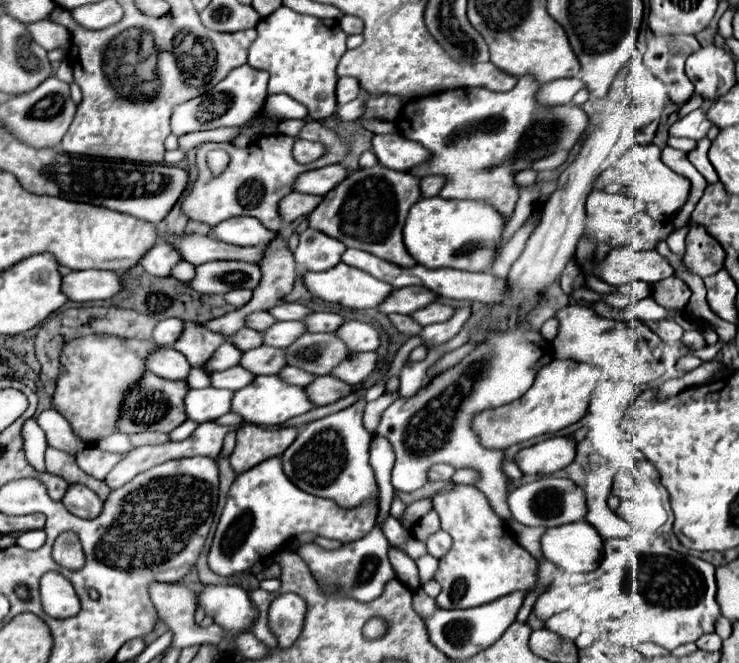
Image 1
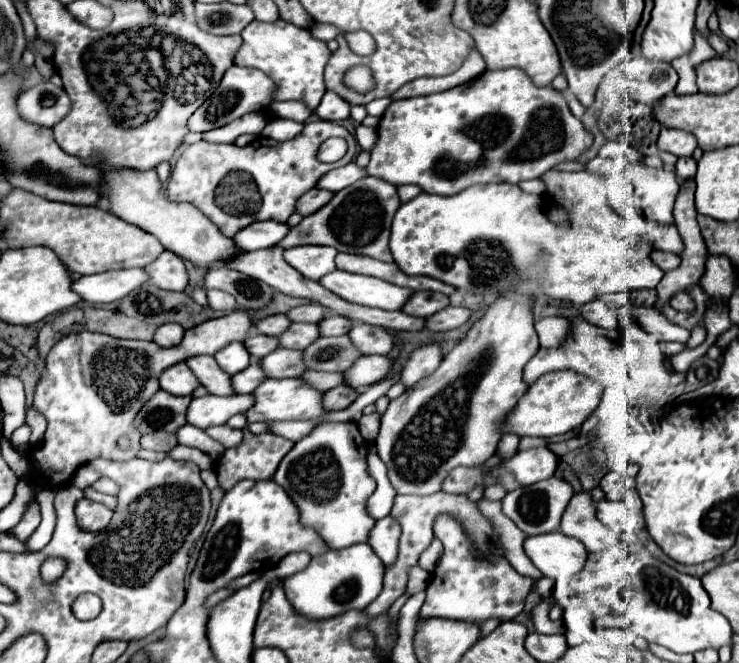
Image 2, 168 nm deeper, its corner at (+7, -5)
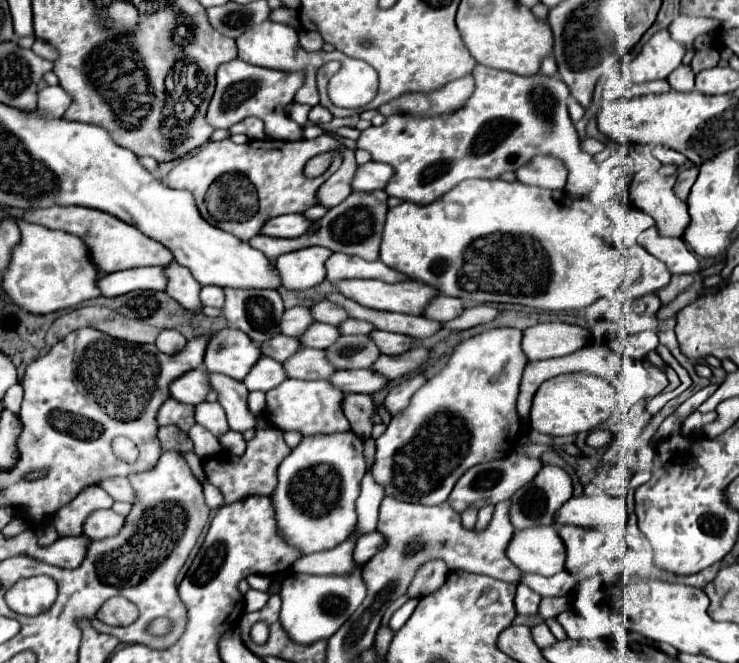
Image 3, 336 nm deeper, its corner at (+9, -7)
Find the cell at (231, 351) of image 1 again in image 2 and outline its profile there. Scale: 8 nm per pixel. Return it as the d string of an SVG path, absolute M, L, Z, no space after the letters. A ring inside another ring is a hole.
M234 341L232 345L226 345L226 347L220 349L214 357L216 357L218 365L220 365L228 375L240 373L240 371L246 369L248 363L250 363L250 355L246 353L244 343L240 343L240 341Z

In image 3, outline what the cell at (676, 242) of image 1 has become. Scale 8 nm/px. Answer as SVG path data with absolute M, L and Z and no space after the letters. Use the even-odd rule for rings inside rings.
M644 253L642 277L634 281L630 287L624 285L620 291L626 295L626 299L636 299L636 297L642 297L644 293L658 291L660 287L668 285L668 281L670 281L670 271L666 271L666 265L656 257Z

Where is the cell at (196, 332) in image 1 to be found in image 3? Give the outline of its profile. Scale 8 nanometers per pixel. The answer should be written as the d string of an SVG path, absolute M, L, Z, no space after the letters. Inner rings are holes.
M208 373L212 389L218 393L218 403L224 407L230 429L244 433L256 425L256 417L248 411L246 397L248 389L242 381L236 381L222 373Z

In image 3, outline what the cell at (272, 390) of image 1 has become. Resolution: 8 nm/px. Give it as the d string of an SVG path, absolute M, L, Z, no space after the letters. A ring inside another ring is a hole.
M286 379L278 387L266 391L264 419L278 425L280 429L294 429L302 435L330 435L348 429L348 419L340 409L344 393L332 387L328 381L300 381Z

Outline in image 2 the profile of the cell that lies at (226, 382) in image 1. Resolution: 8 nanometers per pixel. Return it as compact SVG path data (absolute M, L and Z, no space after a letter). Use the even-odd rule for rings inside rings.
M252 361L244 371L236 373L232 377L232 385L234 385L236 393L252 393L266 379L268 379L268 375L260 367L260 361Z

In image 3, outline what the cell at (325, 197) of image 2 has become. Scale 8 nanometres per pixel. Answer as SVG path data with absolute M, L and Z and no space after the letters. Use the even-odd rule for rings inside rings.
M344 149L344 163L342 167L318 189L316 201L322 207L334 207L340 201L344 201L352 189L350 189L350 175L354 175L358 163L354 161L354 153L350 149Z

